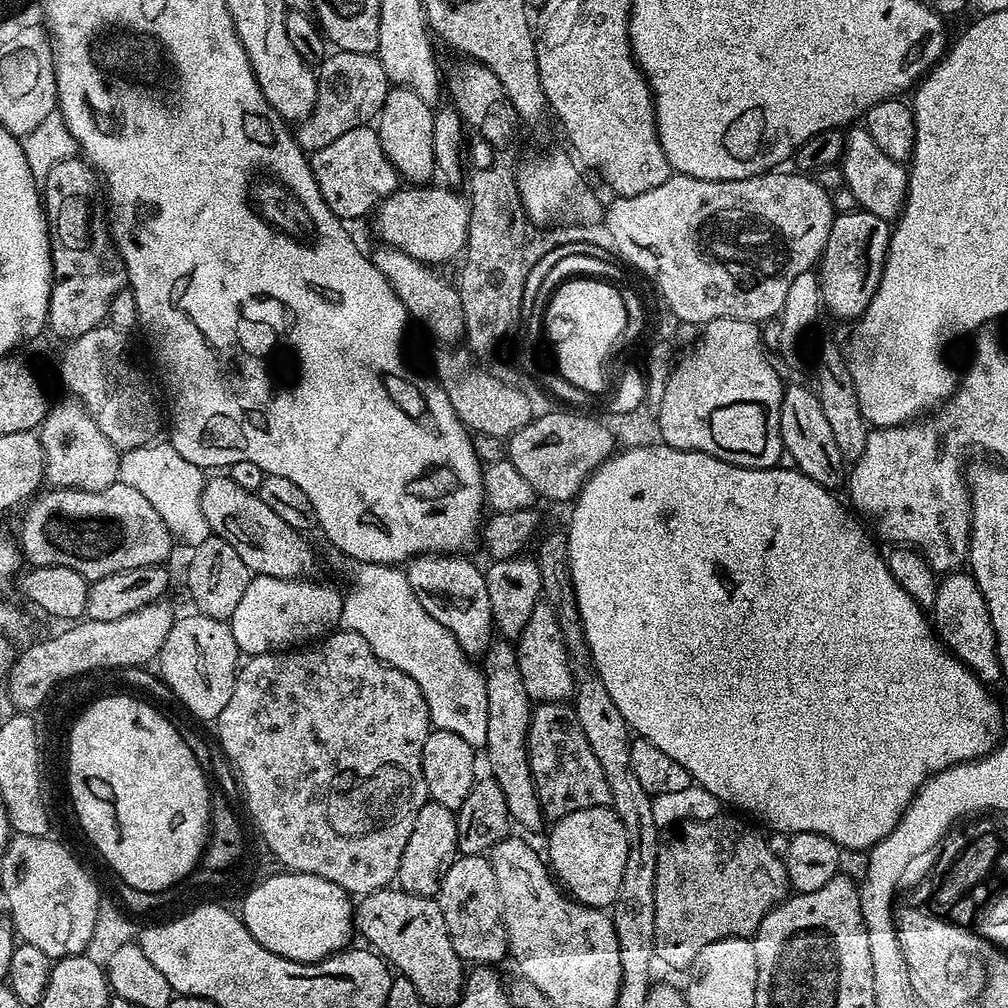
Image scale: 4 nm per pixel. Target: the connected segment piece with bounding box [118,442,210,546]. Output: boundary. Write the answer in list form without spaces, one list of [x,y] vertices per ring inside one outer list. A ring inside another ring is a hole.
[[[153,442],[145,448],[129,448],[120,458],[119,483],[134,486],[158,514],[162,514],[162,522],[171,530],[173,537],[187,546],[195,546],[206,542],[209,536],[208,523],[202,514],[200,499],[206,479],[205,469],[194,466],[174,450],[171,443]]]

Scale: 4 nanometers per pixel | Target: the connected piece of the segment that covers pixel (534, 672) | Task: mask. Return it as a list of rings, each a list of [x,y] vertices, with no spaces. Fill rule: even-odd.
[[[541,602],[534,606],[534,614],[530,614],[530,622],[526,622],[514,647],[518,658],[518,670],[522,670],[522,683],[526,685],[526,694],[533,702],[559,704],[573,699],[572,675],[562,630],[558,628],[558,618],[548,603]]]

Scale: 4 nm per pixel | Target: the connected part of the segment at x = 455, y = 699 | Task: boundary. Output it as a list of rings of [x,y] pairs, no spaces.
[[[323,535],[311,537],[310,543],[325,558],[348,576],[352,572],[352,589],[343,593],[344,605],[339,627],[345,632],[362,634],[370,642],[370,650],[378,654],[382,662],[410,674],[426,698],[433,729],[441,728],[450,734],[458,734],[473,750],[483,749],[486,742],[486,682],[484,673],[458,646],[454,634],[438,622],[418,602],[408,581],[408,573],[395,564],[362,562],[347,556]]]

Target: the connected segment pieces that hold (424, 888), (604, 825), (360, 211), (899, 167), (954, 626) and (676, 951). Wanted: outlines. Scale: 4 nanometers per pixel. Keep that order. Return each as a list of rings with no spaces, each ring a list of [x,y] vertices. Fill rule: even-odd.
[[[426,802],[414,818],[410,838],[406,838],[406,850],[402,850],[402,862],[396,875],[399,887],[410,894],[435,897],[442,886],[442,878],[446,878],[446,870],[450,870],[457,855],[455,811],[435,802]]]
[[[611,806],[574,810],[574,814],[566,814],[561,820],[555,821],[551,827],[546,860],[555,879],[567,889],[573,900],[585,904],[587,908],[611,909],[618,898],[618,886],[622,886],[622,870],[626,867],[628,853],[626,826],[622,826],[616,811]]]
[[[372,126],[347,130],[330,145],[311,153],[310,163],[314,182],[318,182],[326,206],[345,222],[356,220],[368,211],[369,215],[402,184],[400,173],[382,150],[379,131]]]
[[[852,126],[845,131],[843,158],[840,163],[845,187],[848,187],[857,205],[868,213],[889,222],[895,221],[904,208],[908,193],[907,167],[899,161],[886,157],[878,149],[867,128]]]
[[[957,570],[947,573],[938,583],[938,594],[934,598],[931,611],[936,615],[934,631],[939,636],[940,643],[960,659],[983,684],[995,685],[995,680],[1001,679],[996,635],[986,606],[986,598],[971,571]]]
[[[721,814],[713,820],[686,820],[671,833],[672,837],[665,839],[660,847],[656,849],[658,854],[658,870],[654,878],[654,946],[656,947],[656,960],[664,963],[668,968],[691,968],[694,958],[698,958],[698,950],[710,946],[710,942],[718,942],[722,938],[734,938],[742,936],[751,937],[756,928],[770,914],[772,908],[776,908],[786,899],[790,892],[790,885],[787,878],[787,870],[784,869],[783,859],[775,857],[768,849],[768,841],[763,835],[761,837],[752,828],[747,828],[740,820],[732,816]]]

